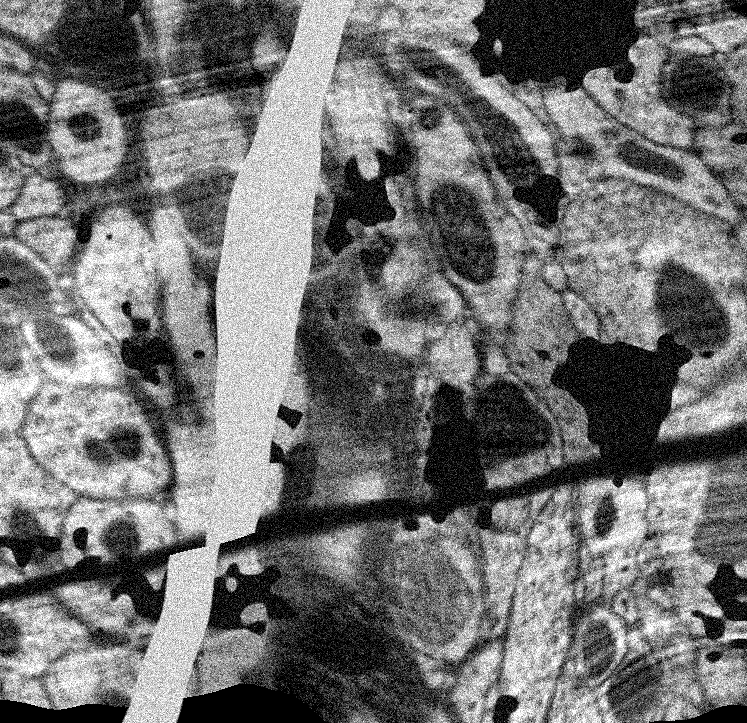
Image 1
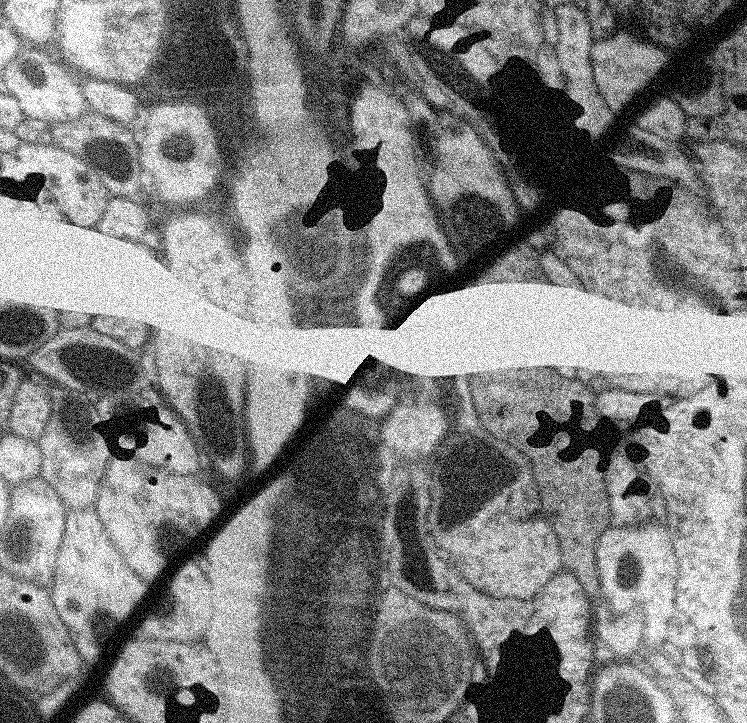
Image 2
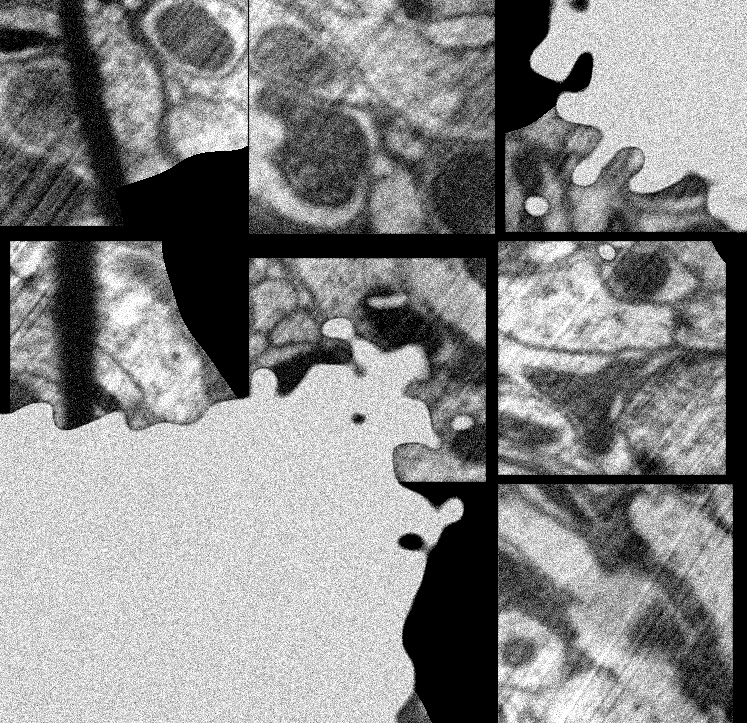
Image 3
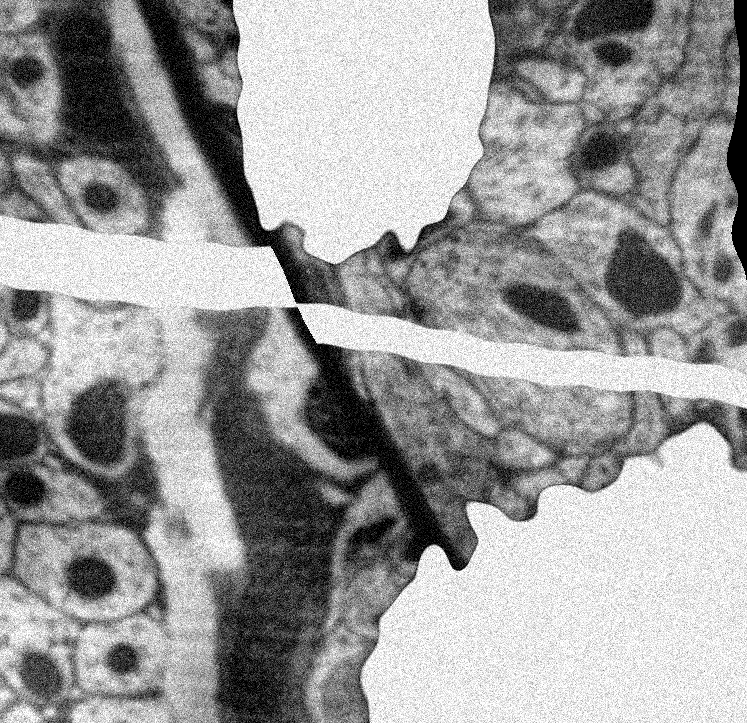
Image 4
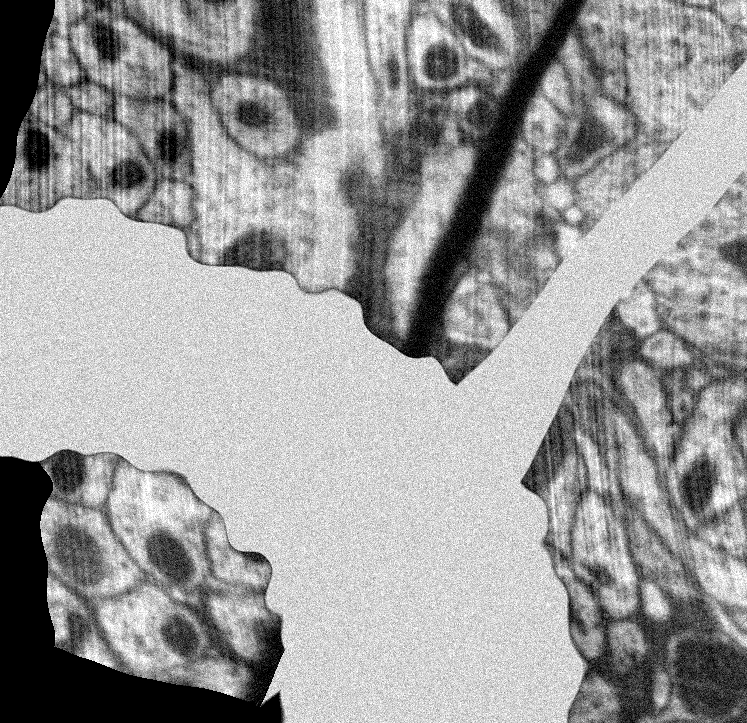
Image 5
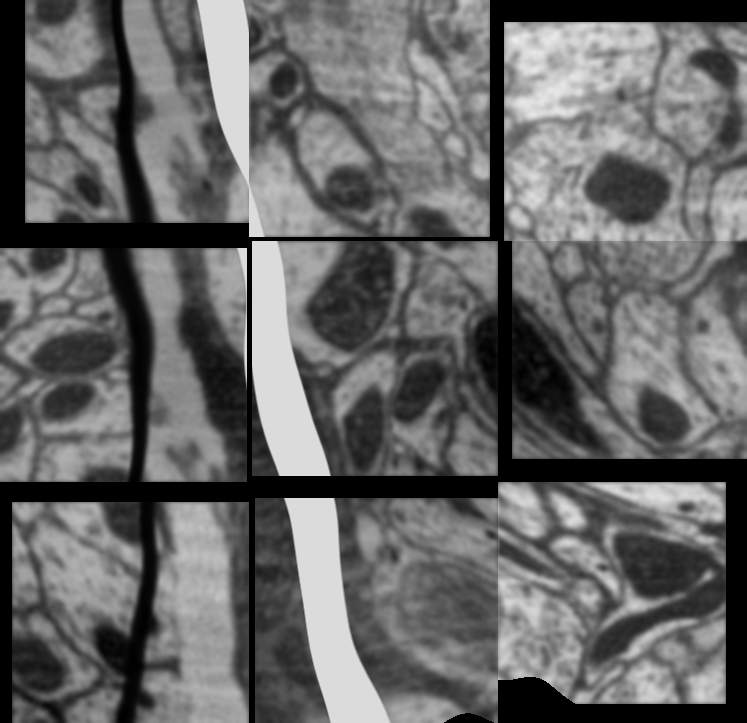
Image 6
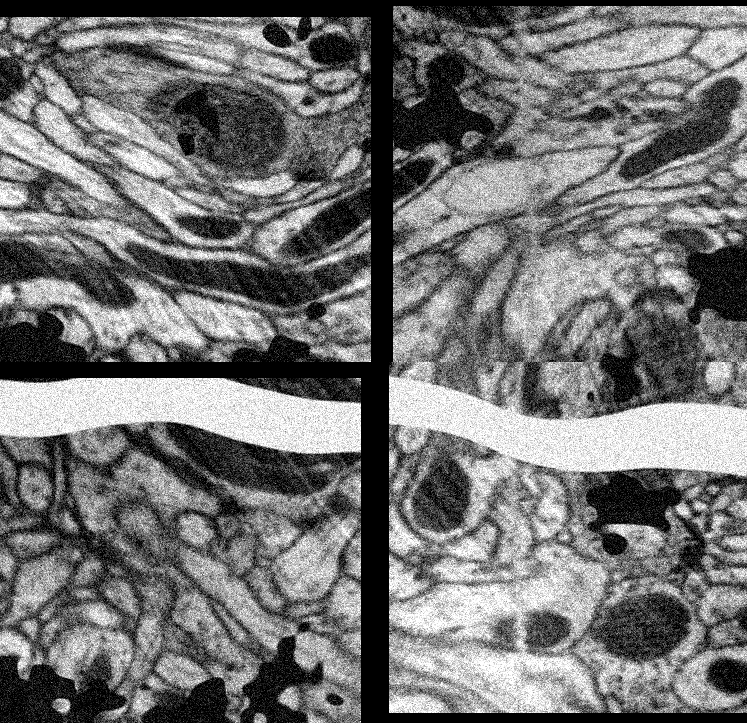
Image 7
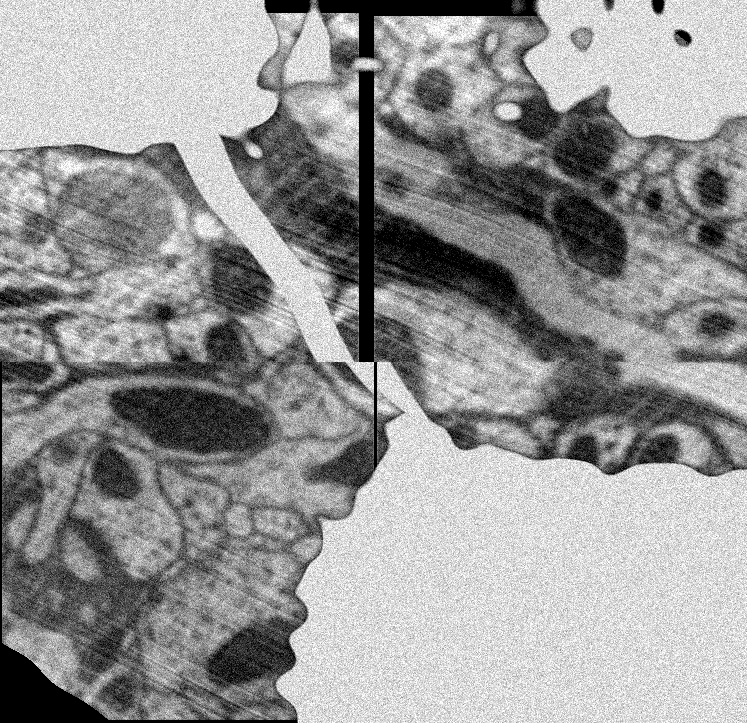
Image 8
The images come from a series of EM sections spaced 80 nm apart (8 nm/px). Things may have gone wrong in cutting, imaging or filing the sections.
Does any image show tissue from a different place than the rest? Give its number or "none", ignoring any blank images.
7

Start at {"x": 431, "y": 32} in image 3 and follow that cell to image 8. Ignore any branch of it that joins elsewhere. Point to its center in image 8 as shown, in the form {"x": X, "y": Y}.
{"x": 285, "y": 526}

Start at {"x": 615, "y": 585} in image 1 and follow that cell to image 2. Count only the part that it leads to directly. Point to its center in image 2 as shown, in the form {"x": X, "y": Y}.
{"x": 637, "y": 568}

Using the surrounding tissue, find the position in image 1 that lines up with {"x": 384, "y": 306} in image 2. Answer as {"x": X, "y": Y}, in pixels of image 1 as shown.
{"x": 373, "y": 291}

